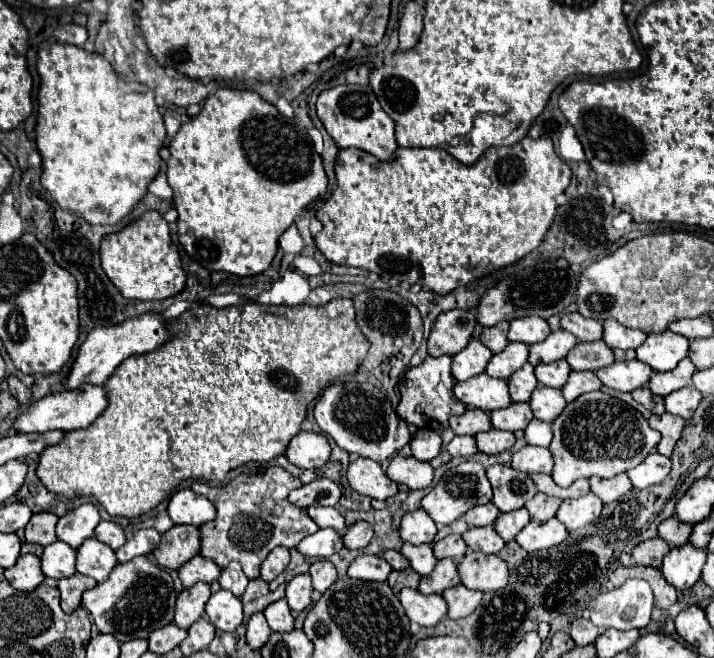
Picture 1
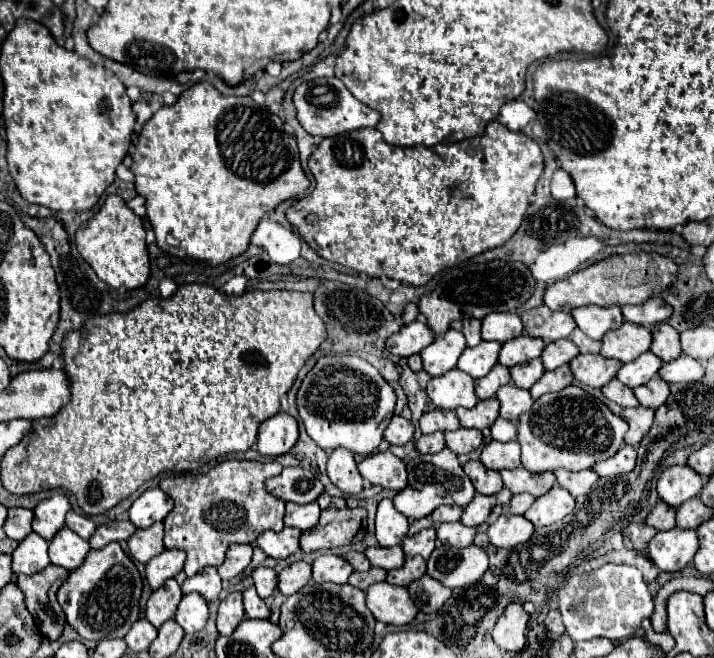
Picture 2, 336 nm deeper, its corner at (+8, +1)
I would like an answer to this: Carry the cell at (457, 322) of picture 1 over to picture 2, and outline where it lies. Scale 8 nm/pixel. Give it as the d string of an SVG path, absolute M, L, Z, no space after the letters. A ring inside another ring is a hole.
M412 321L400 329L400 333L392 335L388 339L388 351L400 357L410 357L414 353L420 353L434 341L432 329L422 321Z

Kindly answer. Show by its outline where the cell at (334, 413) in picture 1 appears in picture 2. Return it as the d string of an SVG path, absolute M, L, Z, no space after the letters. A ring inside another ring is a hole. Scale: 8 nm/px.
M326 355L320 357L318 363L312 367L312 371L304 377L300 391L298 391L298 413L300 419L308 431L308 435L314 439L318 447L324 451L334 451L338 447L350 449L356 455L372 455L378 451L378 445L384 437L384 429L388 427L390 419L394 417L394 405L396 405L396 393L394 389L382 379L376 367L372 367L368 361L364 361L358 355Z

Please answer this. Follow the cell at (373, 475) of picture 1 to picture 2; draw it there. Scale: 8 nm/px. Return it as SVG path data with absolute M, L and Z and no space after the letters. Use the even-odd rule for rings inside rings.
M340 447L340 449L332 451L326 471L328 471L330 481L346 495L358 495L364 489L364 479L358 471L354 455L348 449Z

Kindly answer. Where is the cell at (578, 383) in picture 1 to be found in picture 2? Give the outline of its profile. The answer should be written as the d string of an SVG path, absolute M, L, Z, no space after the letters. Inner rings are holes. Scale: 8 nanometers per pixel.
M562 365L554 371L546 371L542 375L540 381L536 381L532 387L530 387L530 393L534 399L540 399L544 393L556 393L556 391L562 391L564 387L572 385L574 383L574 375L570 371L570 365Z

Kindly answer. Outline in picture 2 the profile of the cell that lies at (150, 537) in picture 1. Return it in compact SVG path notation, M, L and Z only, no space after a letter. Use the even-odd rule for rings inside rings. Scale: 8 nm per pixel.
M114 521L114 523L100 525L90 539L90 547L102 549L112 541L128 541L134 531L136 531L136 527L130 521Z

